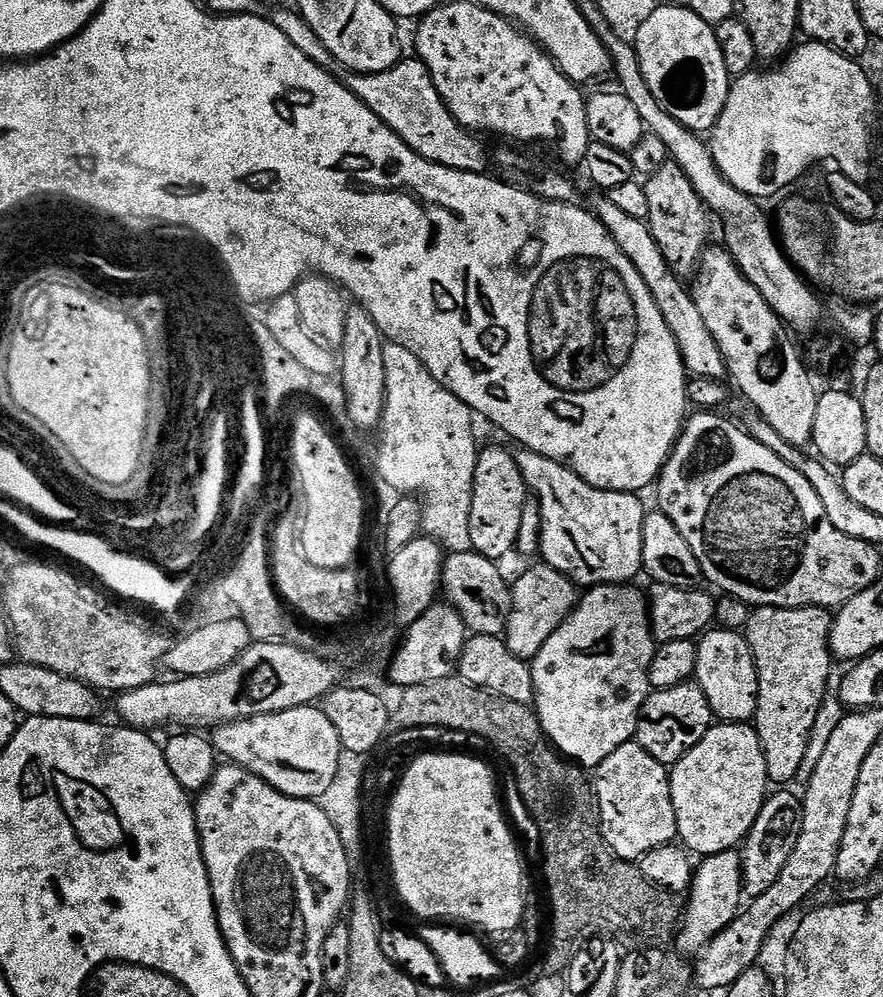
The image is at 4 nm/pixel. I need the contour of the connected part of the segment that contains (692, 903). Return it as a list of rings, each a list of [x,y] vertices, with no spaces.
[[[733,850],[705,856],[695,865],[692,887],[686,893],[682,923],[674,937],[675,951],[697,954],[720,932],[726,930],[742,911],[740,898],[745,895],[741,853]]]

